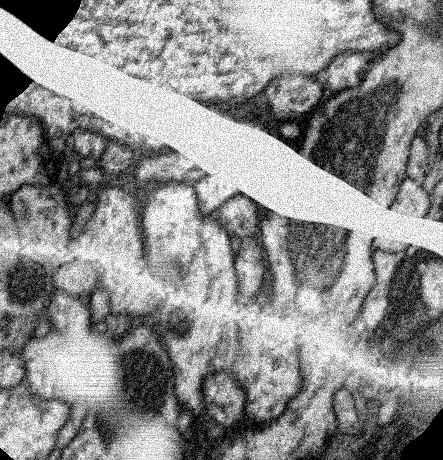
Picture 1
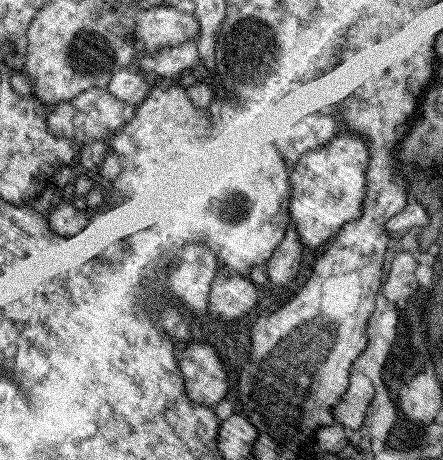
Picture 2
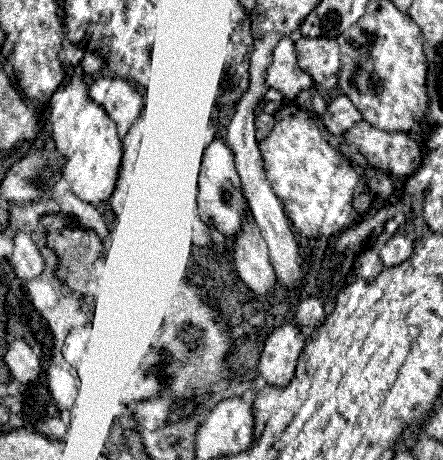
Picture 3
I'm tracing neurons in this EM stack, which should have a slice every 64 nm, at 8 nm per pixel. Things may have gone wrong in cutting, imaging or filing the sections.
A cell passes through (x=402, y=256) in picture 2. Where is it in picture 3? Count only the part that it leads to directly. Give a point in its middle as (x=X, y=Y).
(x=28, y=262)

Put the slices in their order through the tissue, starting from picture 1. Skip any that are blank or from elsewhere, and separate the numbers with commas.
1, 2, 3

